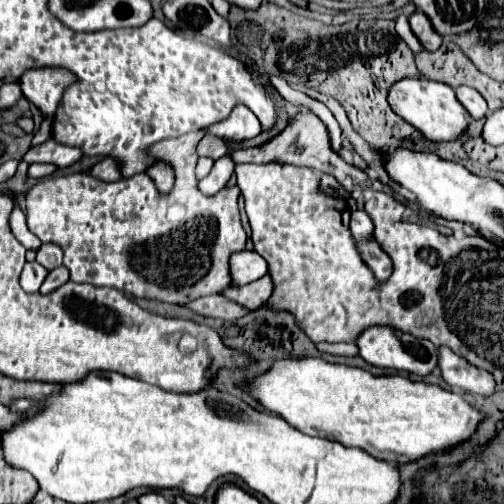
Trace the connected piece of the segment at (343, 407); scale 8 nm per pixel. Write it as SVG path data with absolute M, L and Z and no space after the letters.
M289 357L283 361L275 361L265 375L255 377L243 383L241 387L249 391L265 409L281 415L285 421L289 421L289 425L297 427L307 435L333 439L343 443L345 447L363 449L375 459L401 465L419 461L421 457L427 457L431 453L459 447L461 443L471 439L471 435L477 431L477 425L485 419L485 415L477 411L465 399L463 393L445 391L439 385L427 385L423 381L415 383L401 375L375 377L365 369L327 363L319 357L305 357L305 359Z

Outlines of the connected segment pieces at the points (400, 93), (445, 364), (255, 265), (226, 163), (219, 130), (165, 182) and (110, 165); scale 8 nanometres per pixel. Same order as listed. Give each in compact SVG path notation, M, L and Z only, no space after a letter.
M405 77L389 89L387 101L389 101L391 109L401 119L411 123L415 129L419 129L431 141L453 141L469 127L469 121L471 121L465 107L457 101L455 91L449 85L441 83L441 81Z
M439 347L439 369L447 385L455 389L463 389L467 393L485 395L485 397L497 391L493 375L489 375L485 369L469 365L463 357L455 355L451 349Z
M241 251L231 257L231 275L237 285L247 285L267 275L267 261L257 251Z
M223 155L221 159L217 159L213 169L211 169L211 173L205 179L199 181L201 193L203 195L215 195L215 193L219 193L227 185L227 181L231 179L233 169L235 169L235 163L233 163L233 159L229 155Z
M237 105L233 109L233 113L225 119L225 123L211 125L209 129L205 129L205 133L217 135L217 137L221 137L225 141L243 143L247 139L257 137L261 133L261 125L259 125L257 117L245 105Z
M157 161L157 165L153 165L147 175L155 179L155 185L161 191L169 191L173 187L173 171L169 169L169 165L161 165L161 161Z
M107 157L107 159L99 161L99 163L95 163L87 173L93 175L93 177L97 177L97 179L101 179L101 181L107 181L107 183L121 179L119 165L117 165L117 161L111 159L111 157Z

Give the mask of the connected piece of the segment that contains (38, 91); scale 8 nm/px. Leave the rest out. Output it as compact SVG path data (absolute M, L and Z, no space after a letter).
M35 69L21 77L21 89L43 117L51 119L69 81L73 81L73 73L65 73L65 69Z

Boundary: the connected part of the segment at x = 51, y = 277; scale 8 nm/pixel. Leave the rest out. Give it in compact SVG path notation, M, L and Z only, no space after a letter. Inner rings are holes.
M57 267L57 269L49 271L49 275L45 277L39 293L41 293L41 295L47 295L47 293L55 291L57 287L61 287L61 285L67 283L67 281L69 281L69 271L67 271L65 267Z

